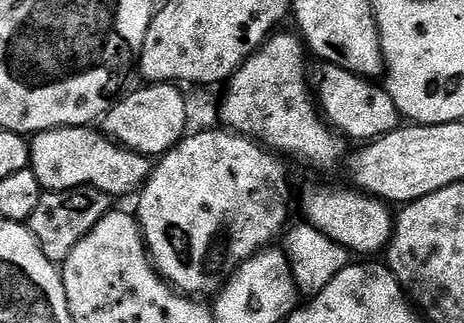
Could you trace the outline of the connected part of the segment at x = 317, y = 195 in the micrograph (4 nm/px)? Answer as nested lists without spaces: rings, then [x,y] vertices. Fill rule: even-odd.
[[[309,188],[301,196],[301,212],[304,223],[321,231],[329,239],[350,253],[381,252],[389,247],[389,239],[393,237],[394,213],[390,205],[376,196],[368,196],[366,192],[346,188]]]

